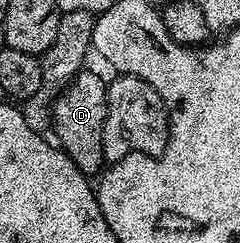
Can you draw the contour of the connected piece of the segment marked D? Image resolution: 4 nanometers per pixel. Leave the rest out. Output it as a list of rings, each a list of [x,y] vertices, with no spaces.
[[[87,72],[76,73],[75,78],[68,81],[65,88],[60,92],[64,93],[55,101],[56,138],[54,137],[54,140],[57,142],[58,148],[67,153],[69,159],[73,159],[73,163],[81,172],[95,175],[105,165],[103,132],[105,131],[105,119],[107,118],[108,82],[106,80],[102,81],[95,73]]]

